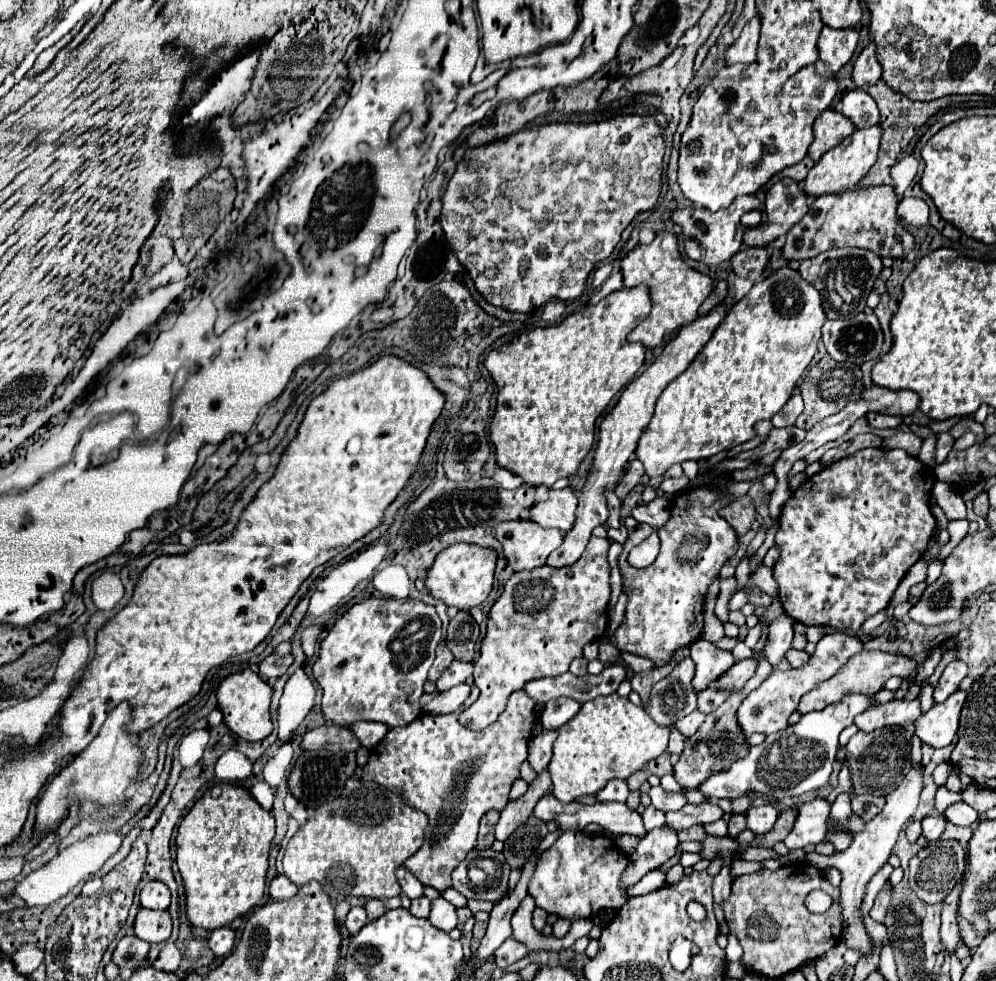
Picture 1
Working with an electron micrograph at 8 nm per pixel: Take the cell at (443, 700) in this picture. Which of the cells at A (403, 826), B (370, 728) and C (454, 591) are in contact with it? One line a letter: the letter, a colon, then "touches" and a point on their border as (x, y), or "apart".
A: apart
B: apart
C: apart

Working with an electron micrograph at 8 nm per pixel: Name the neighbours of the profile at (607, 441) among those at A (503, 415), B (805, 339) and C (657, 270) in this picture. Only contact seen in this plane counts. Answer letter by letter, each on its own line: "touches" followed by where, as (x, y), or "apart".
A: touches (629, 383)
B: touches (677, 377)
C: touches (684, 326)

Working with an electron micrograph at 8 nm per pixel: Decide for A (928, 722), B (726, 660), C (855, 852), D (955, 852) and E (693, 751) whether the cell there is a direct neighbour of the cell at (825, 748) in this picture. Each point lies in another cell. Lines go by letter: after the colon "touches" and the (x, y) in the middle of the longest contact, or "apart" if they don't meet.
A: apart
B: apart
C: apart
D: apart
E: touches (725, 769)

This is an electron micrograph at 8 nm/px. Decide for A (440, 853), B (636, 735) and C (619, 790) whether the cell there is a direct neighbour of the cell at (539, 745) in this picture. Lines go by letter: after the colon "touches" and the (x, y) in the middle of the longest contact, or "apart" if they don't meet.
A: touches (527, 749)
B: touches (552, 750)
C: apart

